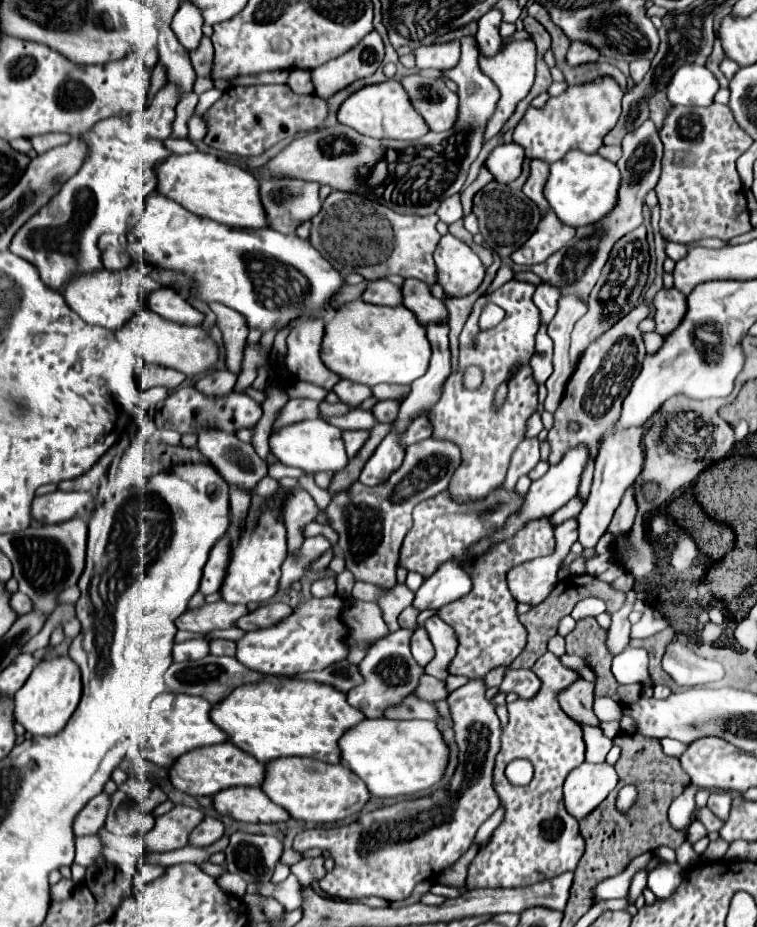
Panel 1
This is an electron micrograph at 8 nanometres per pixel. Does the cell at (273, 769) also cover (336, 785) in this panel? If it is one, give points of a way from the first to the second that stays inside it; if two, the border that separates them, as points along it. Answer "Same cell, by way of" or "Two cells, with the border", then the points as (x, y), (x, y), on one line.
Same cell, by way of (305, 775)

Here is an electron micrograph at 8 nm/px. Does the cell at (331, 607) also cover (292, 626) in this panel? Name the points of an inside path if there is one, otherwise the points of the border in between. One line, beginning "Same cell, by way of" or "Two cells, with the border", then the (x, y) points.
Same cell, by way of (303, 612)

